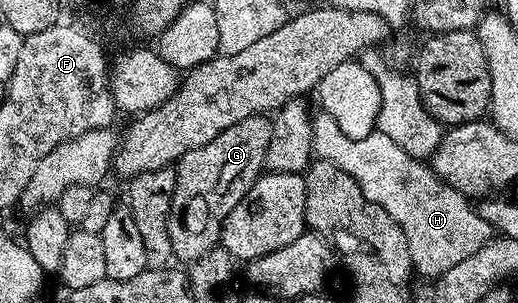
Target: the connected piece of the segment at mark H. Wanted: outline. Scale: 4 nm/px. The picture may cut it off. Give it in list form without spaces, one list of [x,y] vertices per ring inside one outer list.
[[[315,111],[313,118],[314,156],[340,166],[344,174],[356,178],[368,202],[376,202],[392,214],[400,230],[404,230],[410,262],[417,275],[419,272],[426,276],[422,278],[437,278],[445,269],[476,254],[476,250],[491,240],[492,229],[488,222],[484,222],[471,197],[445,184],[429,163],[400,150],[388,134],[376,130],[368,134],[368,138],[348,138],[348,134],[336,126],[336,121],[327,112]]]

